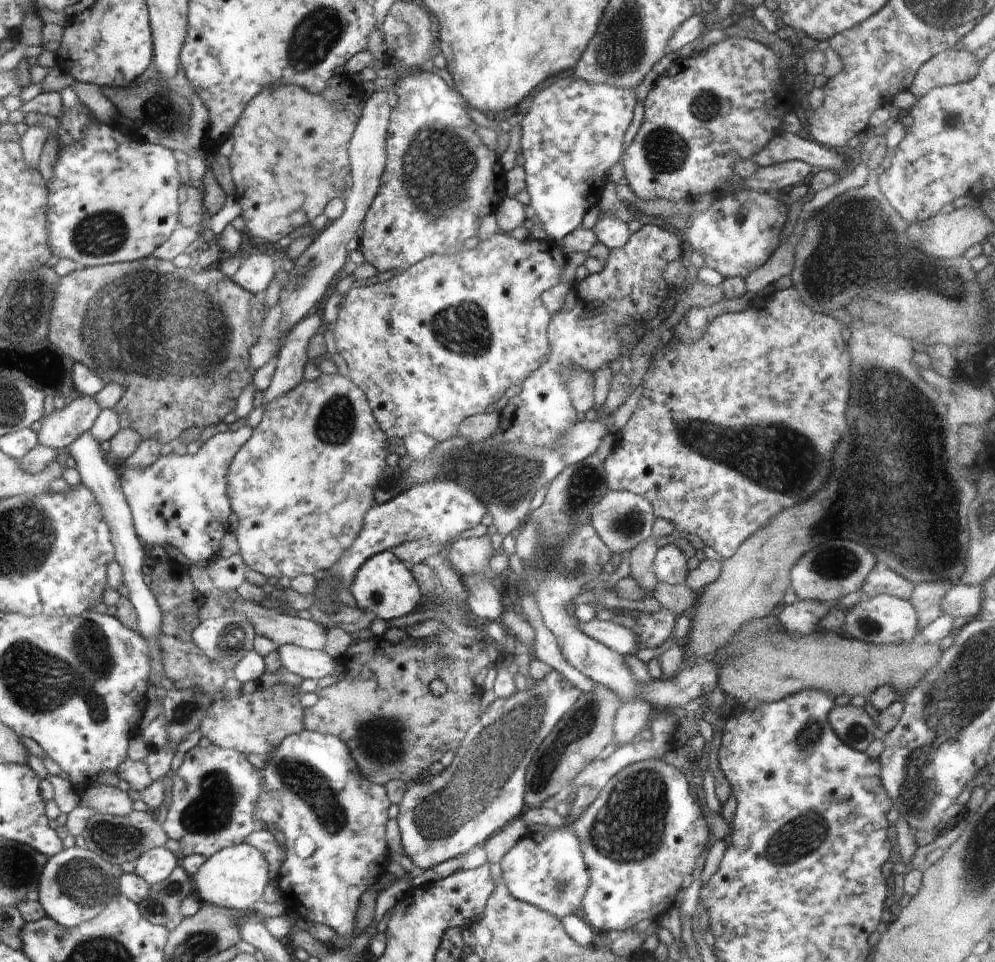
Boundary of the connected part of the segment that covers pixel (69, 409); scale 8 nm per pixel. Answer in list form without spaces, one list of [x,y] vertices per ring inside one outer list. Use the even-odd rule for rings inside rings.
[[[88,395],[64,408],[54,409],[42,418],[42,427],[37,433],[40,444],[57,451],[67,450],[79,436],[90,431],[100,412],[101,406]]]

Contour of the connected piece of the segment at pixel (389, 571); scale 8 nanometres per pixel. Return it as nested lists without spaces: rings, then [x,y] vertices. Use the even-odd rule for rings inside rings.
[[[391,550],[375,554],[362,564],[356,571],[349,589],[356,599],[358,609],[376,619],[387,621],[415,611],[422,598],[421,590],[411,569],[394,556]]]

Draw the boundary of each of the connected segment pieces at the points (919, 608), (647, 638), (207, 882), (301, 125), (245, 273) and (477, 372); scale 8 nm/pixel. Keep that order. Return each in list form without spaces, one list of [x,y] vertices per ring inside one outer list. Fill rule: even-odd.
[[[958,581],[954,582],[924,582],[914,587],[910,604],[915,608],[919,618],[919,634],[933,620],[936,620],[943,613],[941,605],[944,595]]]
[[[662,606],[656,612],[616,610],[618,612],[612,616],[612,620],[633,632],[638,650],[662,646],[673,637],[672,630],[679,617]]]
[[[240,843],[215,852],[191,876],[194,894],[204,904],[252,912],[253,906],[263,898],[268,884],[269,864],[262,853],[248,843]]]
[[[338,72],[333,82],[320,94],[315,95],[302,87],[284,85],[262,91],[246,105],[230,132],[234,146],[229,156],[236,192],[233,197],[242,208],[244,232],[260,236],[264,242],[277,244],[280,238],[288,236],[295,228],[323,214],[332,199],[340,199],[347,194],[346,179],[350,172],[347,148],[369,97],[363,84],[357,86],[350,76]]]
[[[266,253],[247,256],[231,279],[253,295],[261,296],[274,279],[277,268],[275,258]]]
[[[500,231],[490,238],[480,241],[476,249],[465,249],[454,256],[427,256],[388,281],[350,289],[344,296],[344,302],[338,310],[338,320],[330,328],[334,333],[337,352],[346,360],[347,377],[362,389],[371,405],[373,417],[389,440],[397,443],[400,437],[414,431],[430,435],[437,441],[445,441],[450,437],[455,437],[459,424],[463,420],[484,414],[486,408],[491,403],[498,402],[510,386],[521,386],[526,378],[544,362],[542,358],[549,352],[547,328],[552,314],[548,313],[544,307],[540,294],[559,283],[560,269],[563,267],[564,258],[562,247],[552,238],[536,240],[528,237],[524,241],[519,241],[510,237],[508,233]]]

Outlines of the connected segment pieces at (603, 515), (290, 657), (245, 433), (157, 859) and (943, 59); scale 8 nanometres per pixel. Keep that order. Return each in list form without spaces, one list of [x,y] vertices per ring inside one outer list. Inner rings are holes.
[[[608,491],[607,494],[594,506],[590,524],[599,534],[599,537],[614,553],[622,555],[626,550],[632,550],[640,542],[652,534],[652,524],[655,520],[653,506],[640,495],[630,491]]]
[[[291,644],[279,645],[277,649],[281,666],[298,674],[300,678],[313,678],[319,681],[334,671],[336,660],[323,650],[307,649]]]
[[[243,425],[237,430],[216,434],[201,446],[194,456],[190,454],[180,456],[172,452],[166,456],[160,455],[147,469],[130,469],[123,473],[119,471],[121,487],[131,508],[136,534],[147,548],[171,544],[192,562],[208,560],[212,563],[220,557],[221,540],[231,528],[228,516],[233,511],[227,492],[228,467],[234,455],[248,442],[252,433],[253,428]]]
[[[154,847],[142,853],[134,865],[134,873],[149,885],[162,882],[180,864],[180,857],[166,847]]]
[[[946,49],[917,70],[909,91],[919,99],[934,87],[968,82],[976,76],[979,62],[979,58],[970,50]]]

